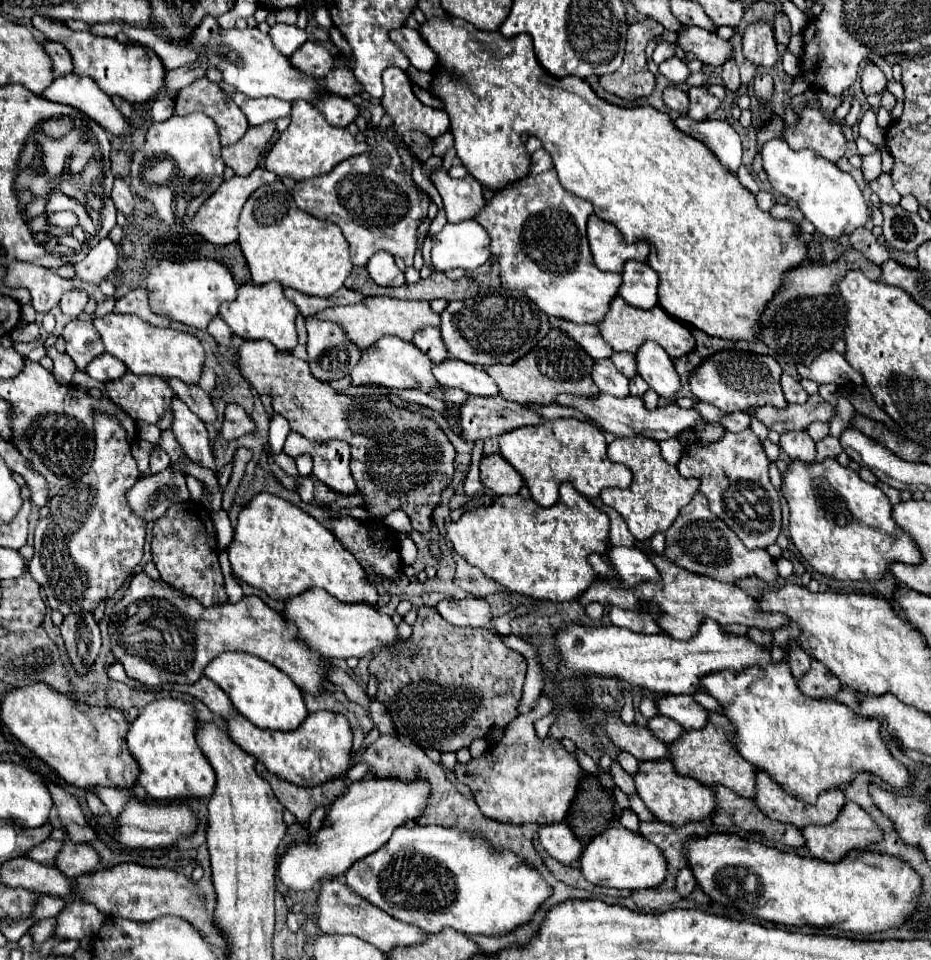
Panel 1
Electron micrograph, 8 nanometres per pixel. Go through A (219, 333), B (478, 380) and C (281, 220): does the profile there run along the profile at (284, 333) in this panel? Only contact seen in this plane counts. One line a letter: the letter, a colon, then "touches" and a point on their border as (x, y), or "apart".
A: touches (226, 324)
B: apart
C: touches (269, 282)

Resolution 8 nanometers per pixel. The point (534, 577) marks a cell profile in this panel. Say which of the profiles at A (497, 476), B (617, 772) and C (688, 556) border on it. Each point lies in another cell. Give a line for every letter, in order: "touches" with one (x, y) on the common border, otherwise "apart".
A: touches (506, 494)
B: apart
C: apart

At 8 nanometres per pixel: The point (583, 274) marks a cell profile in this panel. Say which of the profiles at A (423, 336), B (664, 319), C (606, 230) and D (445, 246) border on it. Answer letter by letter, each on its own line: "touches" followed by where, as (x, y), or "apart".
A: apart
B: touches (606, 309)
C: touches (591, 253)
D: touches (487, 234)

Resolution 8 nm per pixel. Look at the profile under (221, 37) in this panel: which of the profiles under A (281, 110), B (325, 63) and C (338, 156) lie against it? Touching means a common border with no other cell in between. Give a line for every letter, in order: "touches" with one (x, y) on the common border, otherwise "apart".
A: touches (263, 96)
B: touches (306, 74)
C: touches (301, 99)

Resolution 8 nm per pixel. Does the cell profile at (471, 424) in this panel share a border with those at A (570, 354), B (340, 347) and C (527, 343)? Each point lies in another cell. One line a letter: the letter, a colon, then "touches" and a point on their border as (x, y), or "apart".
A: touches (511, 400)
B: apart
C: apart

